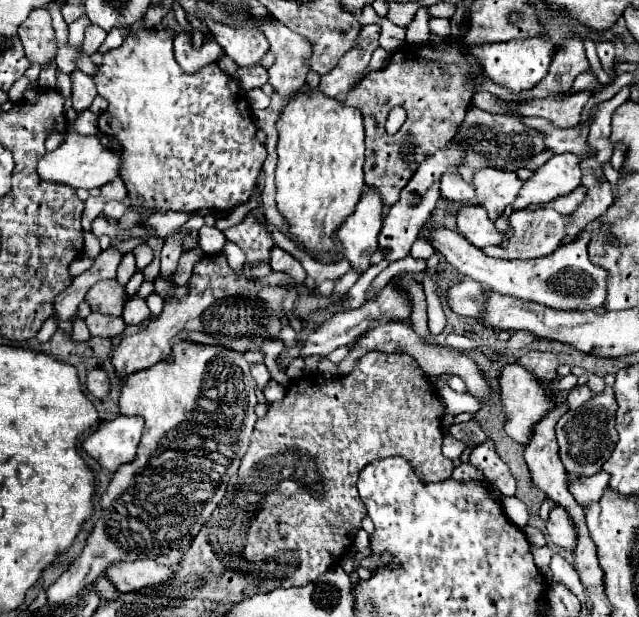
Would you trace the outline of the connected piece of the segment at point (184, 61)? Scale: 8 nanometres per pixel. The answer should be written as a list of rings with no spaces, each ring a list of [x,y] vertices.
[[[180,32],[174,36],[174,56],[178,58],[178,64],[184,68],[184,72],[194,74],[206,64],[214,62],[218,56],[222,56],[222,48],[218,48],[210,36],[208,40],[204,40],[204,46],[200,50],[194,50],[192,34]]]

